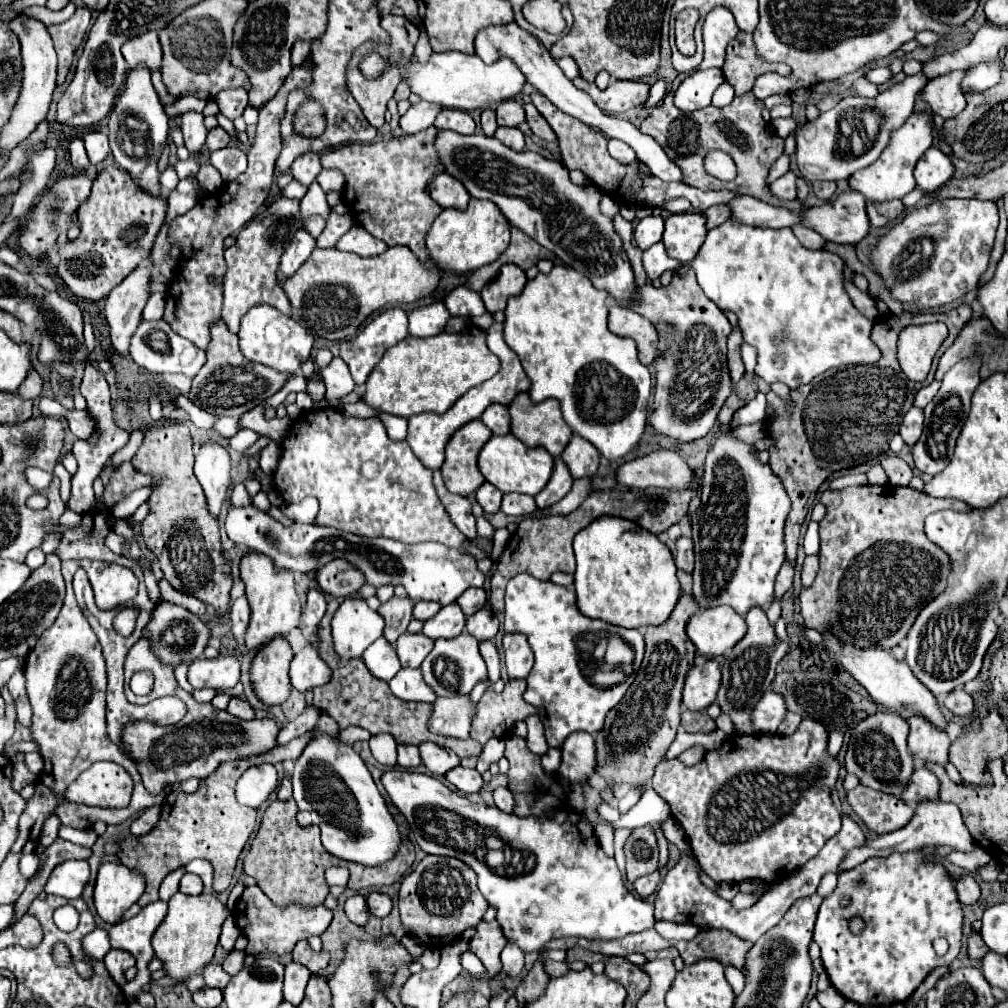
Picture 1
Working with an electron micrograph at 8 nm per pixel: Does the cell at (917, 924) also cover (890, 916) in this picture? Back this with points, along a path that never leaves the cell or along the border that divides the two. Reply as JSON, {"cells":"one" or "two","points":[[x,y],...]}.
{"cells":"one","points":[[904,905]]}

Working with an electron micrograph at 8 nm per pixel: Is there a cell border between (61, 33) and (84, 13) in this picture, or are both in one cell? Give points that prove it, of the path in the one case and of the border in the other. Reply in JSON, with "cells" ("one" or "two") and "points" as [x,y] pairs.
{"cells":"one","points":[[72,24]]}

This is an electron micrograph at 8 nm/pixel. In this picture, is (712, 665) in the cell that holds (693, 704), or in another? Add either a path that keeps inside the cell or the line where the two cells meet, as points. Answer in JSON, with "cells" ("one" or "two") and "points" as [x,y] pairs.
{"cells":"one","points":[[702,683]]}

